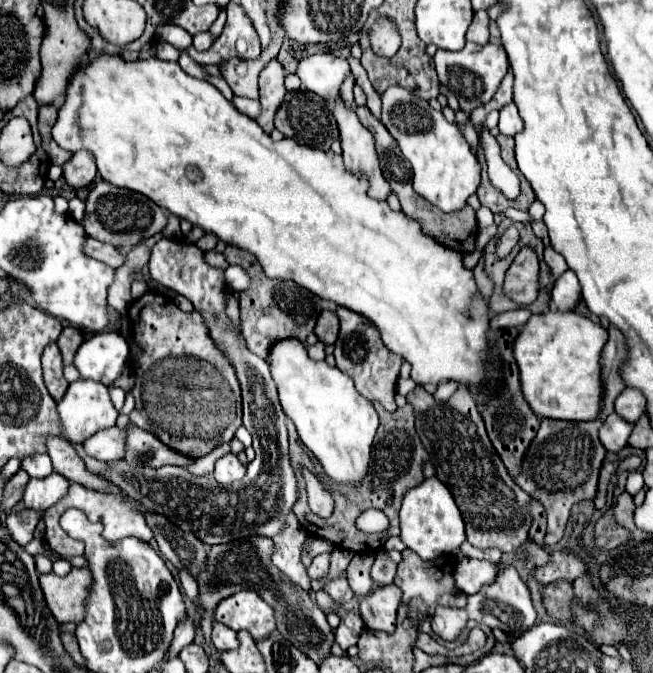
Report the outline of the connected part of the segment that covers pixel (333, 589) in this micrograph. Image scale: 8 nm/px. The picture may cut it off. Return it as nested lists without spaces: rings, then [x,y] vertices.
[[[342,574],[342,576],[338,576],[338,578],[332,578],[332,580],[326,580],[324,590],[326,590],[326,592],[332,596],[332,600],[336,600],[336,602],[350,602],[350,600],[354,598],[354,594],[350,592],[346,574]]]

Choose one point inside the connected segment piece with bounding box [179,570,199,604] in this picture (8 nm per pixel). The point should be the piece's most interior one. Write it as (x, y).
(189, 585)

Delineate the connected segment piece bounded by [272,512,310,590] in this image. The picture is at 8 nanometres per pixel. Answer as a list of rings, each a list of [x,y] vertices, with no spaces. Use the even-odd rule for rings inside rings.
[[[290,512],[286,516],[283,531],[274,536],[276,552],[272,556],[274,564],[302,590],[310,590],[310,578],[301,560],[302,545],[306,538],[307,534],[296,518],[296,514]]]

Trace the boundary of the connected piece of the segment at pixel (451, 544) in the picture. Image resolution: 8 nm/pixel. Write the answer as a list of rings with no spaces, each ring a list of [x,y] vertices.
[[[426,478],[422,486],[410,488],[406,492],[406,500],[402,502],[399,511],[399,521],[402,542],[422,560],[434,560],[438,556],[450,554],[466,540],[462,514],[450,496],[450,490],[438,478]]]

